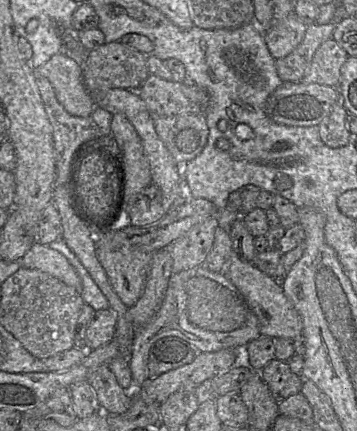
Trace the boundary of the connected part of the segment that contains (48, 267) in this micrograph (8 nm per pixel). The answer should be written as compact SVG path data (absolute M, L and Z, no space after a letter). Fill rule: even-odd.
M35 242L22 258L22 268L40 270L55 277L82 294L82 280L65 256L46 245Z

